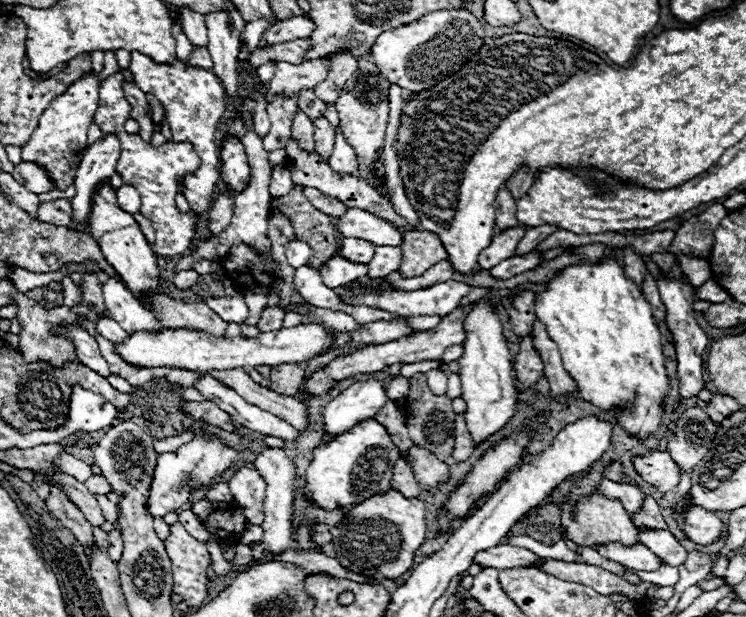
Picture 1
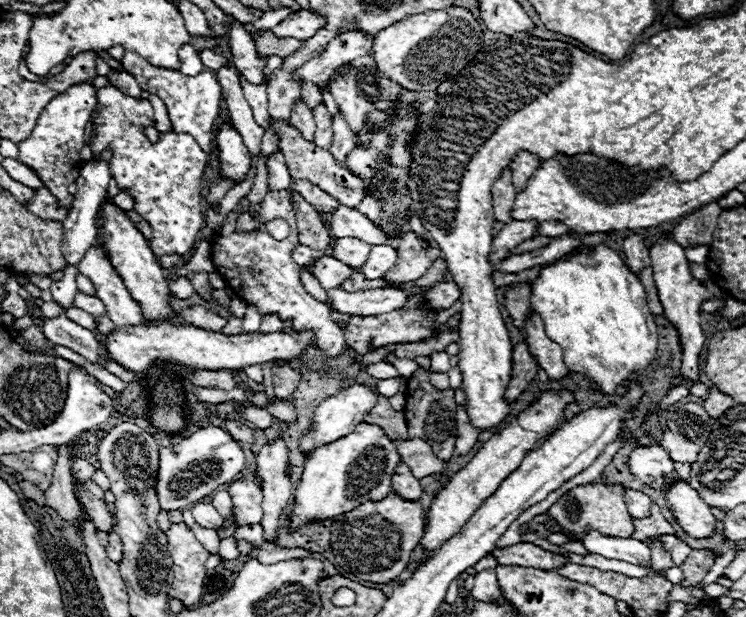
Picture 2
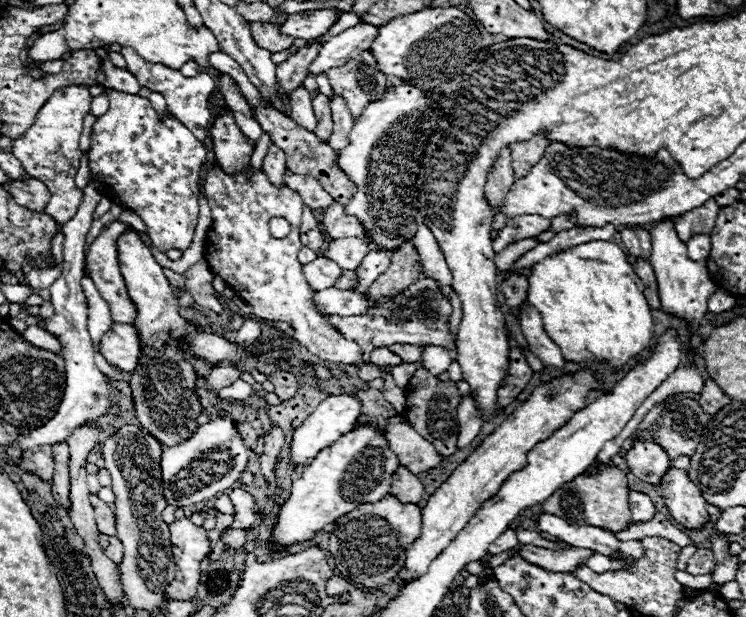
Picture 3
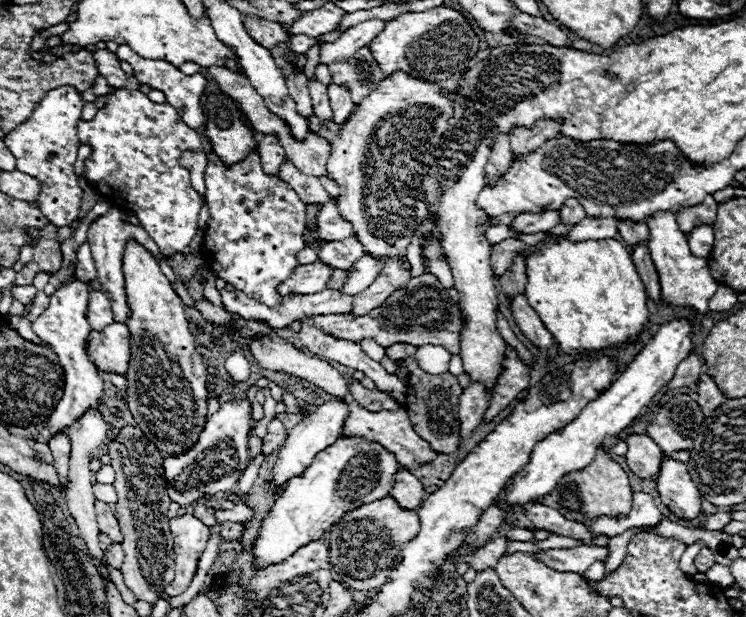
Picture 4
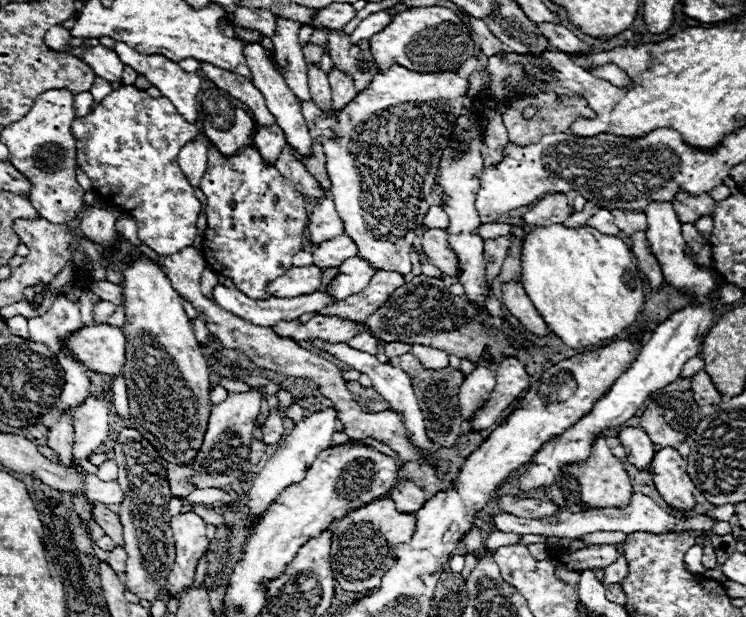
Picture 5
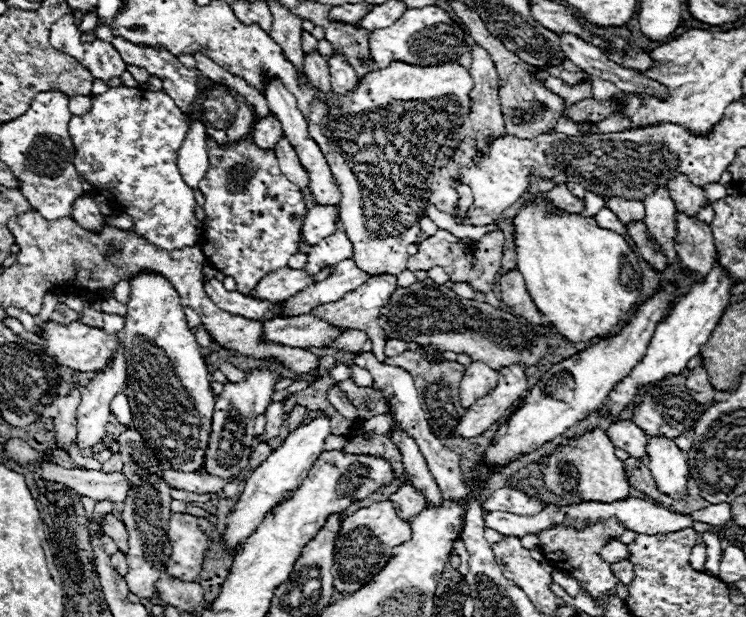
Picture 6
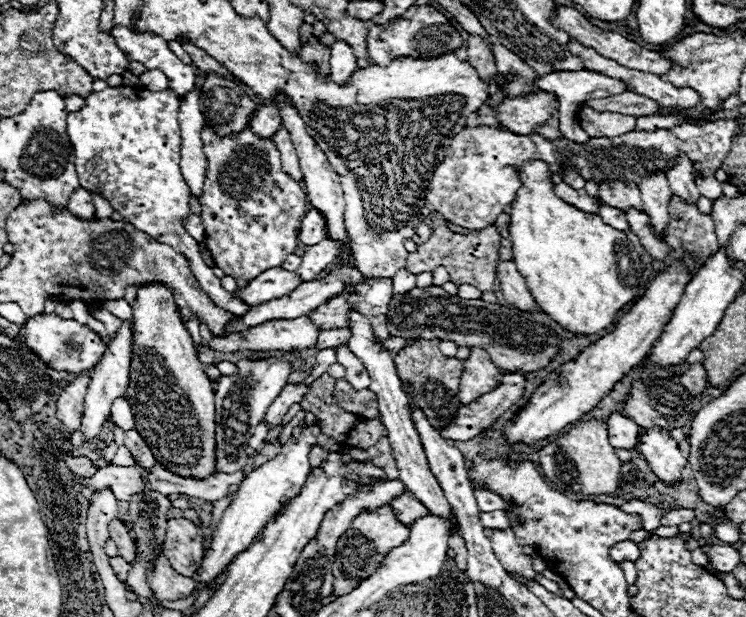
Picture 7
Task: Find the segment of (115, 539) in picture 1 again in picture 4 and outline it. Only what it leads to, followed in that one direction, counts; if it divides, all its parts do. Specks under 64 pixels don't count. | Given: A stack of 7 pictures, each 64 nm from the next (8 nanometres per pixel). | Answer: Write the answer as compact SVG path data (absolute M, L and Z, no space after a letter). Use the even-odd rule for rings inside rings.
M114 542L104 554L106 554L106 558L108 558L110 568L116 568L116 570L122 568L122 564L124 564L124 550L122 550L122 546L120 546L118 542Z

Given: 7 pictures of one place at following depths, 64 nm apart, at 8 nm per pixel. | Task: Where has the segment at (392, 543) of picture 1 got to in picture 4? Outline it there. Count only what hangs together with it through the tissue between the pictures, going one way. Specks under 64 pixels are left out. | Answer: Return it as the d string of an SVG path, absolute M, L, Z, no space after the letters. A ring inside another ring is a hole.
M406 470L398 472L390 496L348 512L342 520L332 524L330 528L328 544L330 544L330 564L336 574L334 580L344 582L344 586L350 590L380 588L380 584L386 582L390 570L396 568L396 564L400 564L402 560L402 554L398 550L400 544L410 542L420 530L416 508L424 502L424 488L418 482L418 478Z

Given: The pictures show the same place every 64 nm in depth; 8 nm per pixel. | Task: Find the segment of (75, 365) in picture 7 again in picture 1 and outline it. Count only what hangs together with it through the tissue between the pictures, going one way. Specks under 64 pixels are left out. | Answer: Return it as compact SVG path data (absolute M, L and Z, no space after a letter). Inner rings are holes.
M298 324L294 328L282 328L274 332L260 332L256 338L224 338L212 336L208 332L186 330L186 328L162 328L158 332L130 332L122 344L114 344L114 352L122 356L128 364L136 368L184 368L184 370L228 370L228 368L246 368L246 366L280 366L280 364L298 364L308 362L318 356L322 350L330 348L332 338L326 334L324 324Z

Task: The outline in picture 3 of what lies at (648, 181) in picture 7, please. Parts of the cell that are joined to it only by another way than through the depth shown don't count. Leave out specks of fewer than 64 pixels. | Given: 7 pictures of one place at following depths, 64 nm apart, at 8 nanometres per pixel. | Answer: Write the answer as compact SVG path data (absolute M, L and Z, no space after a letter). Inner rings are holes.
M662 220L660 224L654 224L650 234L652 234L650 262L652 262L652 268L656 270L656 280L660 284L658 294L660 294L662 310L670 312L678 318L686 318L690 322L692 330L696 330L696 326L700 324L700 320L708 312L708 308L706 308L708 298L716 292L716 284L708 276L706 262L704 260L696 262L696 260L688 258L686 244L680 242L672 220Z

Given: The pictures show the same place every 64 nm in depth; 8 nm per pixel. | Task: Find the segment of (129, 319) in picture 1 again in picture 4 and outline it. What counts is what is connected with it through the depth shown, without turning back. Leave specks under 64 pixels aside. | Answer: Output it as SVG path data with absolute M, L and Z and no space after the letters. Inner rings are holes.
M118 208L108 210L106 214L98 216L96 220L90 222L88 226L88 244L92 248L92 258L98 270L98 278L100 282L108 288L110 292L110 302L112 302L112 314L114 314L114 322L126 322L128 320L128 304L126 304L126 290L124 290L124 274L122 274L122 256L124 256L124 246L128 242L128 238L136 238L144 248L152 248L156 246L146 232L140 226L132 226L128 222L122 220L122 212Z

